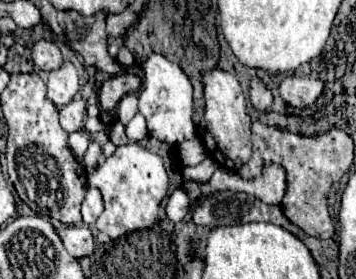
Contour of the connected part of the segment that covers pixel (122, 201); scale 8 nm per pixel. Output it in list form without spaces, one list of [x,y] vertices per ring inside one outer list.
[[[127,143],[105,159],[99,169],[87,177],[89,187],[97,187],[105,201],[105,211],[99,215],[95,227],[107,233],[111,239],[119,239],[125,233],[147,229],[157,223],[157,209],[169,189],[169,177],[163,167],[163,159],[139,143]]]

